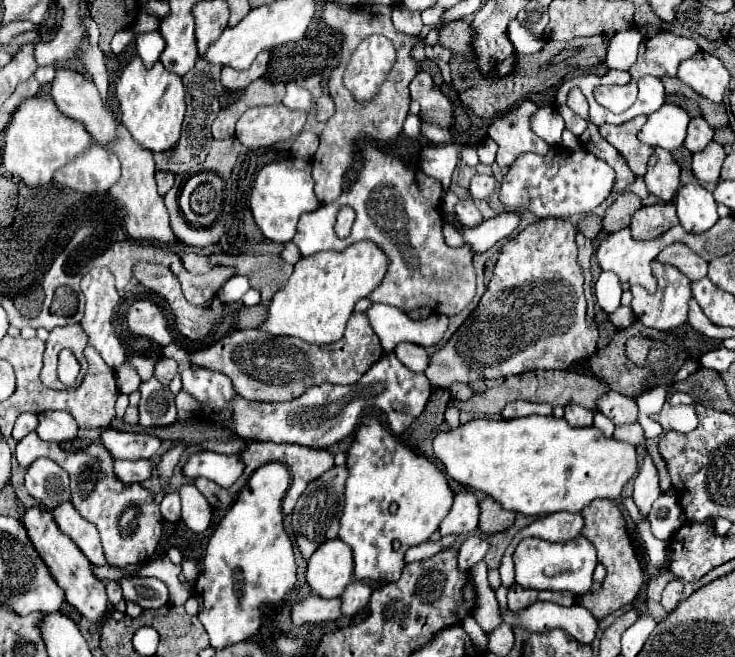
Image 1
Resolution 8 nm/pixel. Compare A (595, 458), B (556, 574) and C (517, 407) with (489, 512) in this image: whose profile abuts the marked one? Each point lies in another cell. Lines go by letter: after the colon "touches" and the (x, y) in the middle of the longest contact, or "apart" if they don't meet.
A: touches (501, 504)
B: apart
C: apart

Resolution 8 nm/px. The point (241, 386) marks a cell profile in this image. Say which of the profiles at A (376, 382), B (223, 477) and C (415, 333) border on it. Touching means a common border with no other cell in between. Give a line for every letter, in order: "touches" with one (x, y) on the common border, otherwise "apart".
A: touches (288, 400)
B: apart
C: touches (374, 332)

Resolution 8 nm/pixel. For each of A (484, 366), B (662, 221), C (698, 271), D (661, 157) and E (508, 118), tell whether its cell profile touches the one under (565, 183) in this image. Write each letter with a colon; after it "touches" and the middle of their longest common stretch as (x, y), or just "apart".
A: touches (553, 218)
B: apart
C: apart
D: apart
E: touches (528, 152)

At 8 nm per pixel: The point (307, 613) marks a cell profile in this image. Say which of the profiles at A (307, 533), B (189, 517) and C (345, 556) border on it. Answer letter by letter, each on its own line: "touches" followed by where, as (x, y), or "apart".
A: apart
B: apart
C: touches (325, 597)

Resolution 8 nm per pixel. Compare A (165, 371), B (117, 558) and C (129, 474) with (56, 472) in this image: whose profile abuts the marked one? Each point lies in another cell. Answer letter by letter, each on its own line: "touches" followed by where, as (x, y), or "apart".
A: apart
B: touches (59, 466)
C: apart

